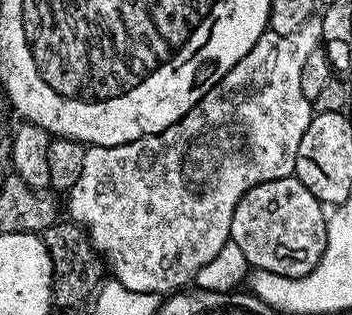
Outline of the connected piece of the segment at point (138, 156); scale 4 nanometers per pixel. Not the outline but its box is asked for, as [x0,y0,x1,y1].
[68,16,322,296]

